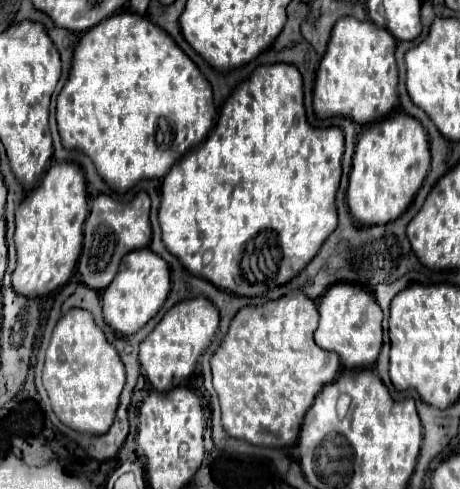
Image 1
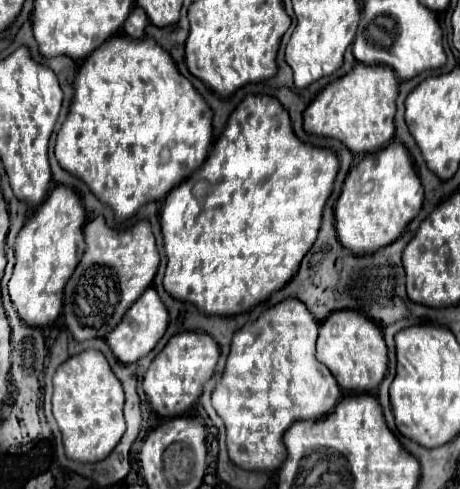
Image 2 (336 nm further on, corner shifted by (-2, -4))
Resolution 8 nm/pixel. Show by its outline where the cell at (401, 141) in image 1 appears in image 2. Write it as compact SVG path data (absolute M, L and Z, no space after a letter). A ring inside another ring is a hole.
M394 139L384 149L376 151L376 153L370 153L370 155L364 155L360 159L360 163L350 169L350 173L344 181L342 193L336 201L336 209L334 209L338 239L346 249L354 251L356 255L366 255L370 251L378 251L380 247L386 247L392 241L396 241L400 237L400 233L406 229L406 225L420 213L420 209L422 209L420 177L414 171L408 149L402 147L402 143L398 139Z

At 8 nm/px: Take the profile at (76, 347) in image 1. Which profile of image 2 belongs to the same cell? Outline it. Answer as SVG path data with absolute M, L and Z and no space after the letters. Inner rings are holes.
M86 349L68 357L54 375L52 413L64 437L66 455L74 461L96 463L104 459L120 441L126 429L124 389L112 373L102 351Z

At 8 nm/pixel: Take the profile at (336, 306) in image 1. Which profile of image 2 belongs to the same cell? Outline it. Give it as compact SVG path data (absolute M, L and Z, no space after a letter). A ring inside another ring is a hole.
M332 311L322 323L320 323L320 335L316 341L316 357L332 371L338 385L346 391L374 391L386 369L388 369L388 357L386 357L386 343L382 337L382 329L368 317L364 317L358 311Z

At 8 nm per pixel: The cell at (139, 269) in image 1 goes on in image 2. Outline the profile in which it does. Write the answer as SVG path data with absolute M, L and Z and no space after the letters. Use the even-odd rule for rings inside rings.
M148 287L140 295L140 299L130 307L130 311L124 315L124 319L110 331L110 335L106 339L108 339L110 349L122 363L134 363L136 359L146 355L158 343L158 339L164 335L166 327L168 327L168 309L164 307L156 289Z

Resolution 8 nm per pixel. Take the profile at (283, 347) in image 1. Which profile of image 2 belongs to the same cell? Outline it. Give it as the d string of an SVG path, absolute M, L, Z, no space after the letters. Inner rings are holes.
M288 297L280 301L276 307L264 311L254 323L248 323L234 333L226 369L212 391L212 405L226 425L228 455L236 465L256 471L278 469L286 455L282 439L286 427L290 427L290 423L300 417L310 419L326 417L342 397L342 391L334 375L314 355L318 327L320 323L312 317L308 307L300 299Z

